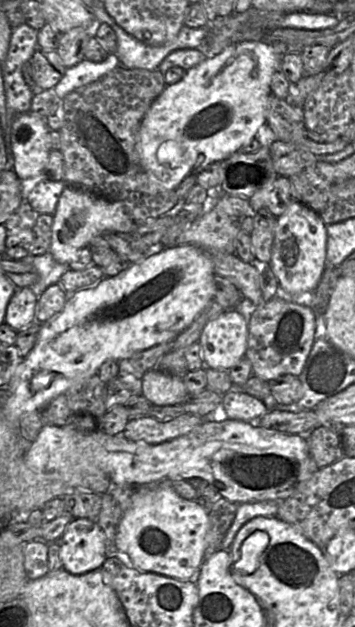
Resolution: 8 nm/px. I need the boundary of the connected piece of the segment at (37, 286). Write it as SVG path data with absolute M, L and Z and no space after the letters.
M50 252L40 256L28 255L22 261L31 265L38 274L38 281L30 287L37 297L49 286L57 284L62 275L69 270L68 265L57 262Z

